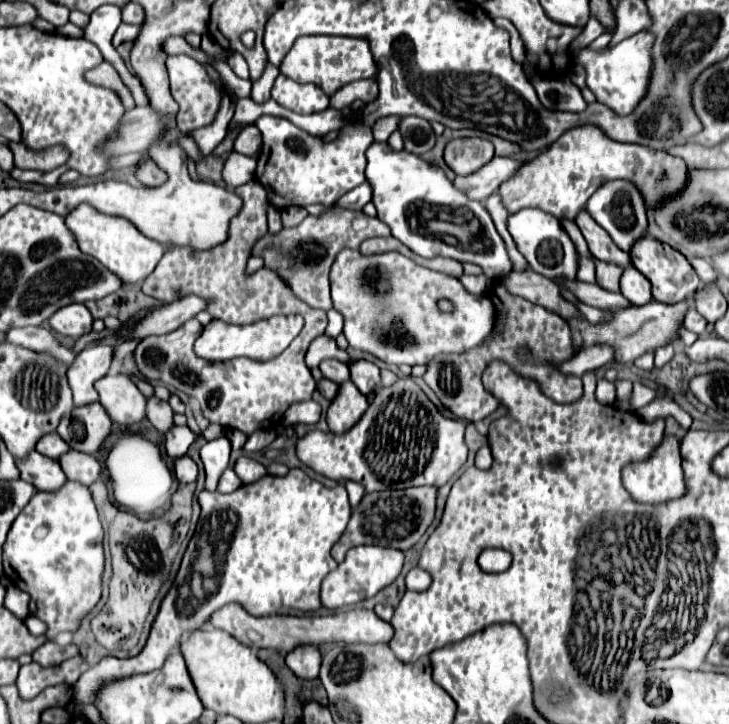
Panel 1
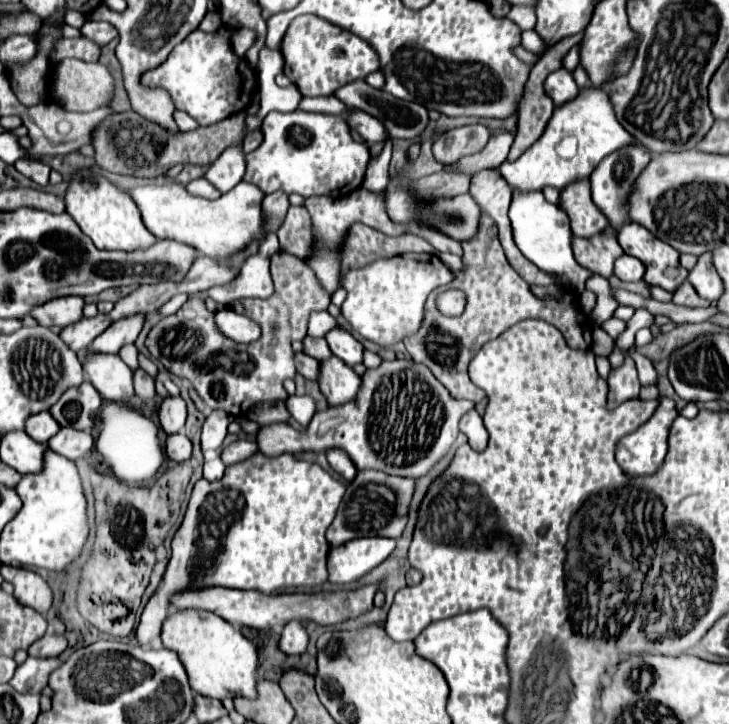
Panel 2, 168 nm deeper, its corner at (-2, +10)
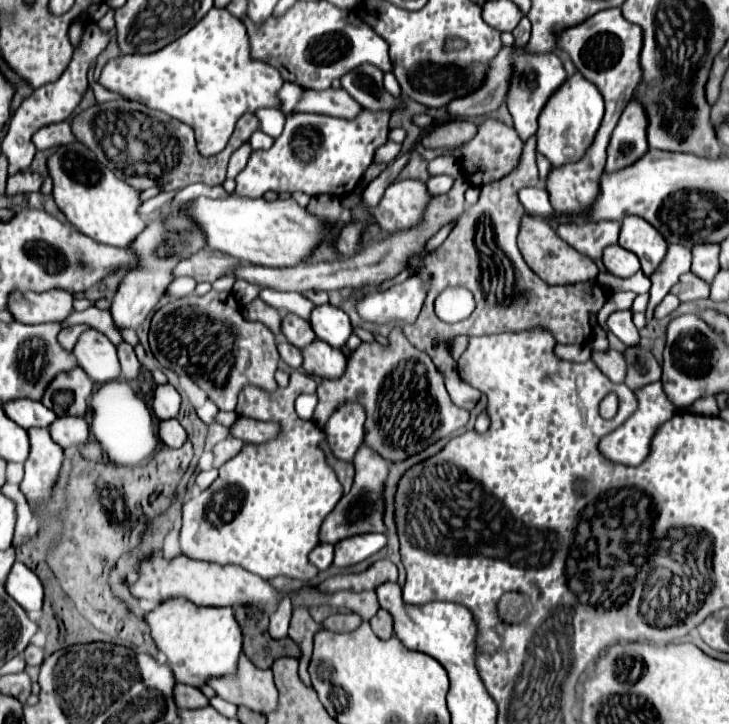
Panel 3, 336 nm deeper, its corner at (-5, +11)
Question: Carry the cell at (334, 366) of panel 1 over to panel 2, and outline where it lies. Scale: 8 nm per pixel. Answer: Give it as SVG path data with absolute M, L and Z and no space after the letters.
M304 338L304 352L312 358L316 358L318 362L324 362L328 358L332 358L332 350L328 346L328 342L324 338Z

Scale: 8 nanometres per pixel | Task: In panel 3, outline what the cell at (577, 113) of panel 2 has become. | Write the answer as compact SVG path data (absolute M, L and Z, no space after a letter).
M581 73L571 75L569 81L565 81L565 85L561 85L561 89L553 93L553 97L549 97L545 109L541 111L537 129L537 151L543 153L553 167L579 161L583 153L589 149L601 125L603 111L603 97L597 91L597 87L591 81L587 81Z

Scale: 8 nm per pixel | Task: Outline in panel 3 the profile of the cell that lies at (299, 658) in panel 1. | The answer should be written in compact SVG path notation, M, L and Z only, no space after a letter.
M281 597L277 609L269 615L269 635L277 639L287 637L289 621L291 621L291 601L289 597Z

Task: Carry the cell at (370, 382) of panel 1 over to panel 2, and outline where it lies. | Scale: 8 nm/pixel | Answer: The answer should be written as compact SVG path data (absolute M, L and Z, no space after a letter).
M336 328L336 330L330 330L330 334L326 334L326 340L328 340L332 354L336 354L340 360L344 360L350 368L354 368L356 364L362 364L364 346L350 332Z

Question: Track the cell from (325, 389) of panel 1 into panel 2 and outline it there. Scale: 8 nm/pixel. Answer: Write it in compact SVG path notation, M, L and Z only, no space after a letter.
M296 352L296 368L298 368L298 372L300 372L304 378L318 382L318 374L320 374L320 362L318 362L318 360L310 358L308 354Z

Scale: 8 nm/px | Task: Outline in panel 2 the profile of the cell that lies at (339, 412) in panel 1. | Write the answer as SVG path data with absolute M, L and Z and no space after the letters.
M334 356L322 362L318 384L328 400L328 406L342 406L356 398L358 390L362 388L362 378Z

